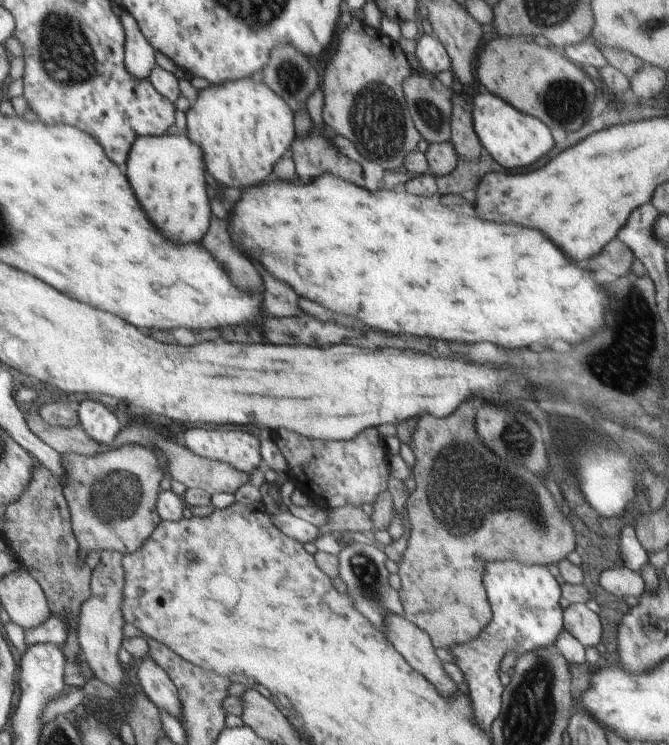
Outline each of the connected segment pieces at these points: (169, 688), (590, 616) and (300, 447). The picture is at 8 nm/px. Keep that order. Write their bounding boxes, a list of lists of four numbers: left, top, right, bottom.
[[138,654,182,720],[563,603,601,648],[275,430,389,509]]

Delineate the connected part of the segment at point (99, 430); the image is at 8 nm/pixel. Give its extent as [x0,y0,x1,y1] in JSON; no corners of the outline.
[77,400,122,445]

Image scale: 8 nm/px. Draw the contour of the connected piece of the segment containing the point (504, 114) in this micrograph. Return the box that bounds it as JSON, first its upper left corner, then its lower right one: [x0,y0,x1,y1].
[472,92,553,170]

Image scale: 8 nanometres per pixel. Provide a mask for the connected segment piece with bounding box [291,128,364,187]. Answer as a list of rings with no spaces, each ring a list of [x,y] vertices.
[[[311,130],[305,138],[296,137],[291,144],[292,160],[299,180],[303,184],[322,175],[332,175],[347,183],[363,187],[362,170],[359,163],[342,156],[330,142],[331,132]]]

